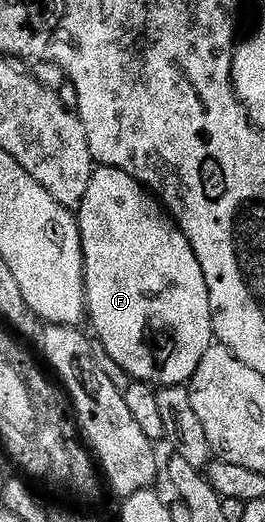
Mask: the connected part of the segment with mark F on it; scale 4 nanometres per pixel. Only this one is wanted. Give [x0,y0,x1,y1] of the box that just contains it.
[76,165,216,387]

